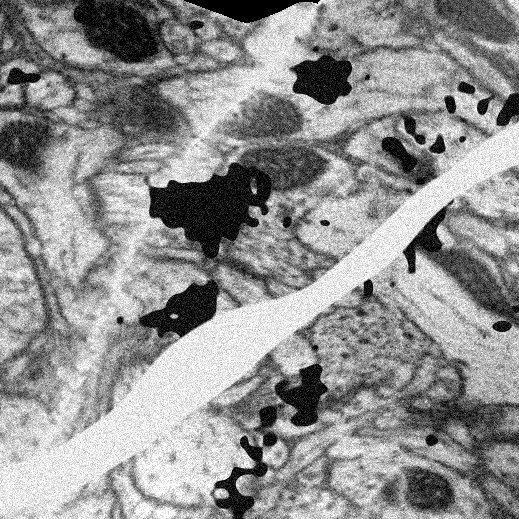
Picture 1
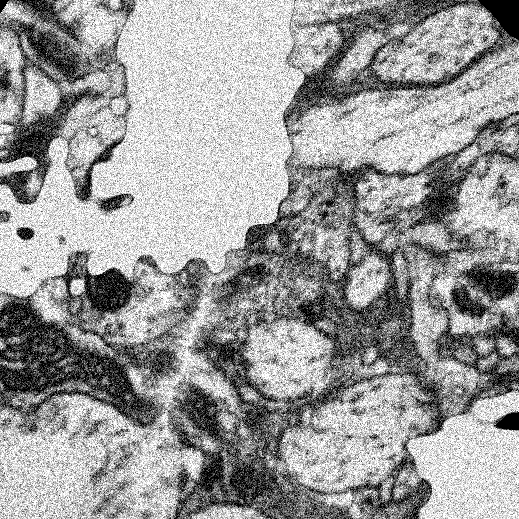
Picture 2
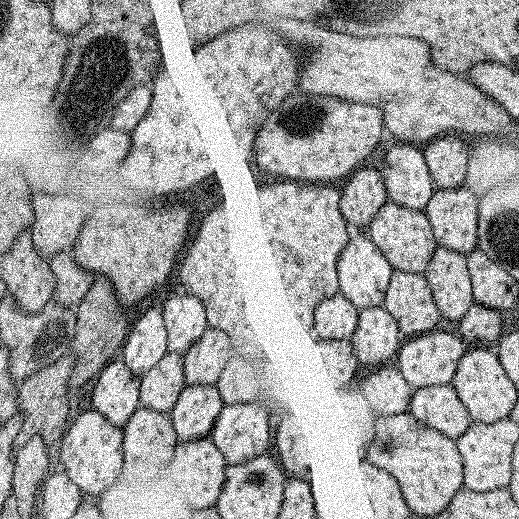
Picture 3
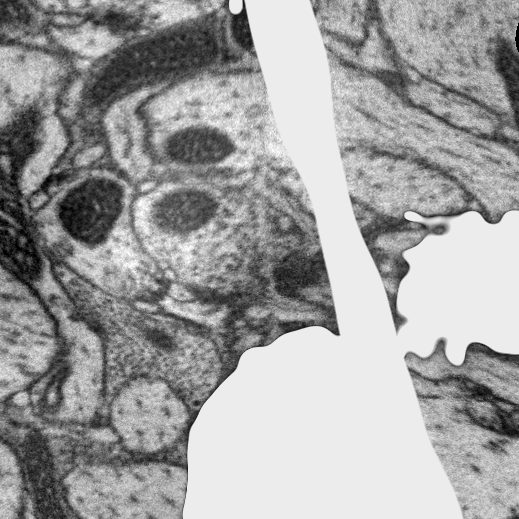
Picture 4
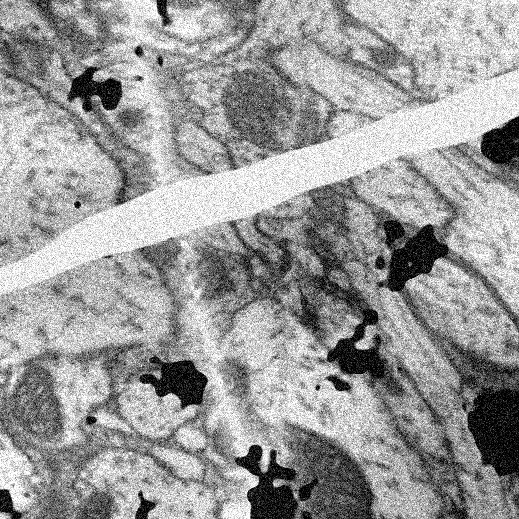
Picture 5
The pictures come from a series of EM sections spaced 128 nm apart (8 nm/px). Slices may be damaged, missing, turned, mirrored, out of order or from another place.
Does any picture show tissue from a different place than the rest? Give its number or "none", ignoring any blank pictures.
3

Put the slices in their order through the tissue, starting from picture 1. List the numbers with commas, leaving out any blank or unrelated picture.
1, 2, 4, 5

